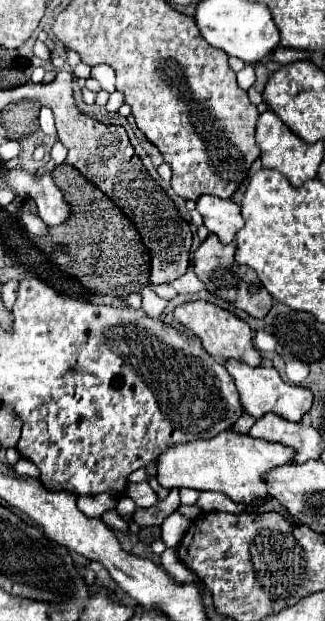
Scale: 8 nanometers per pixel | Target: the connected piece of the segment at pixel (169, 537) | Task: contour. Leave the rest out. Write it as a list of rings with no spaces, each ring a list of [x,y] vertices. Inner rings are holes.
[[[174,512],[170,514],[164,524],[162,524],[162,542],[166,546],[178,546],[178,542],[182,540],[186,530],[190,526],[190,521],[186,520],[180,512]]]

